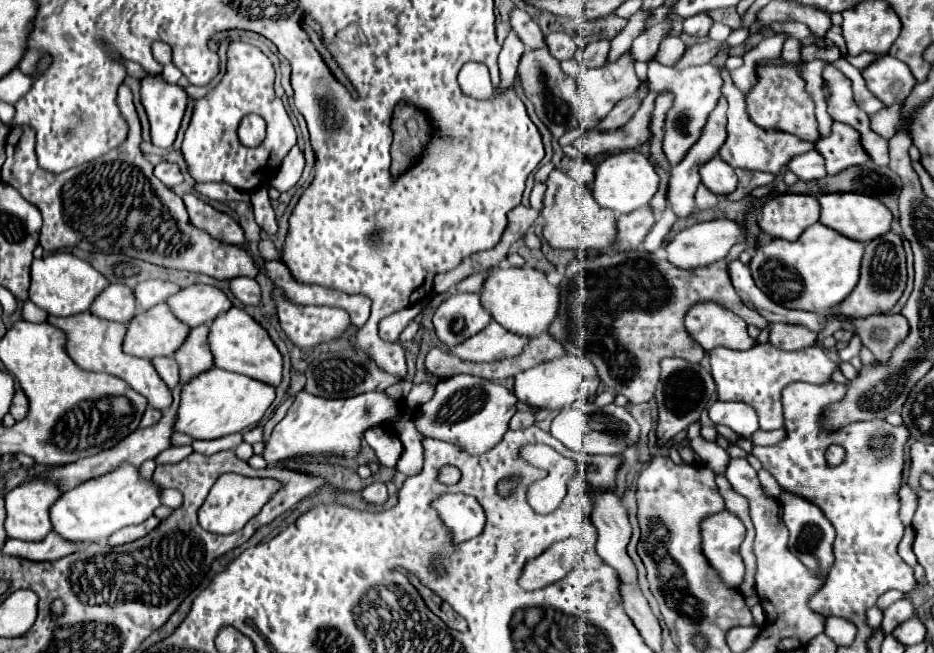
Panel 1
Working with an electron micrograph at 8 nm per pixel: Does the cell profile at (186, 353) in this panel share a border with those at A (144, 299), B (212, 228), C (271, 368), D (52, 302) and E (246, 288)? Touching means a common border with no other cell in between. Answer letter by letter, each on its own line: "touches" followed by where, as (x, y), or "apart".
A: apart
B: apart
C: touches (209, 346)
D: apart
E: apart

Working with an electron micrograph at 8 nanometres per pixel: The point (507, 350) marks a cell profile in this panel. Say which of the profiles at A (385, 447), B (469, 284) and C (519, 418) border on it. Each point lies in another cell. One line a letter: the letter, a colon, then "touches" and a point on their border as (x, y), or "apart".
A: apart
B: apart
C: apart

